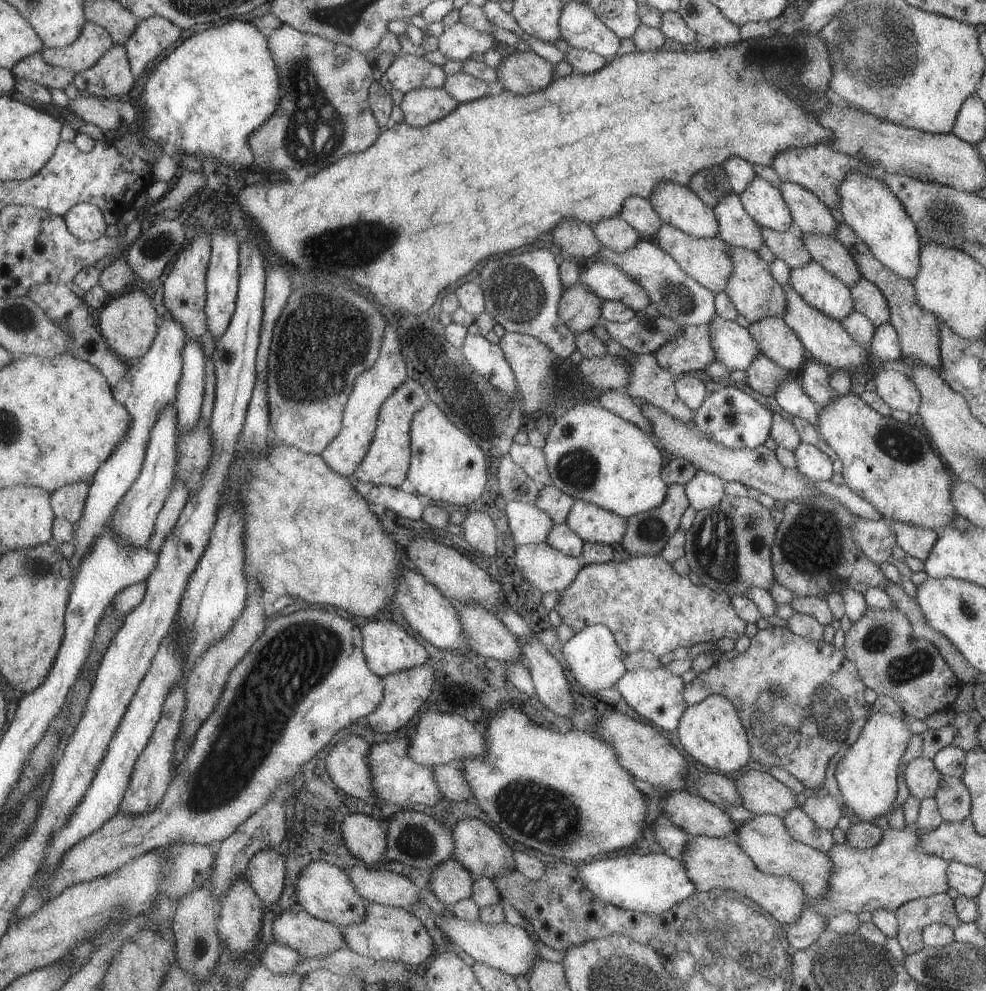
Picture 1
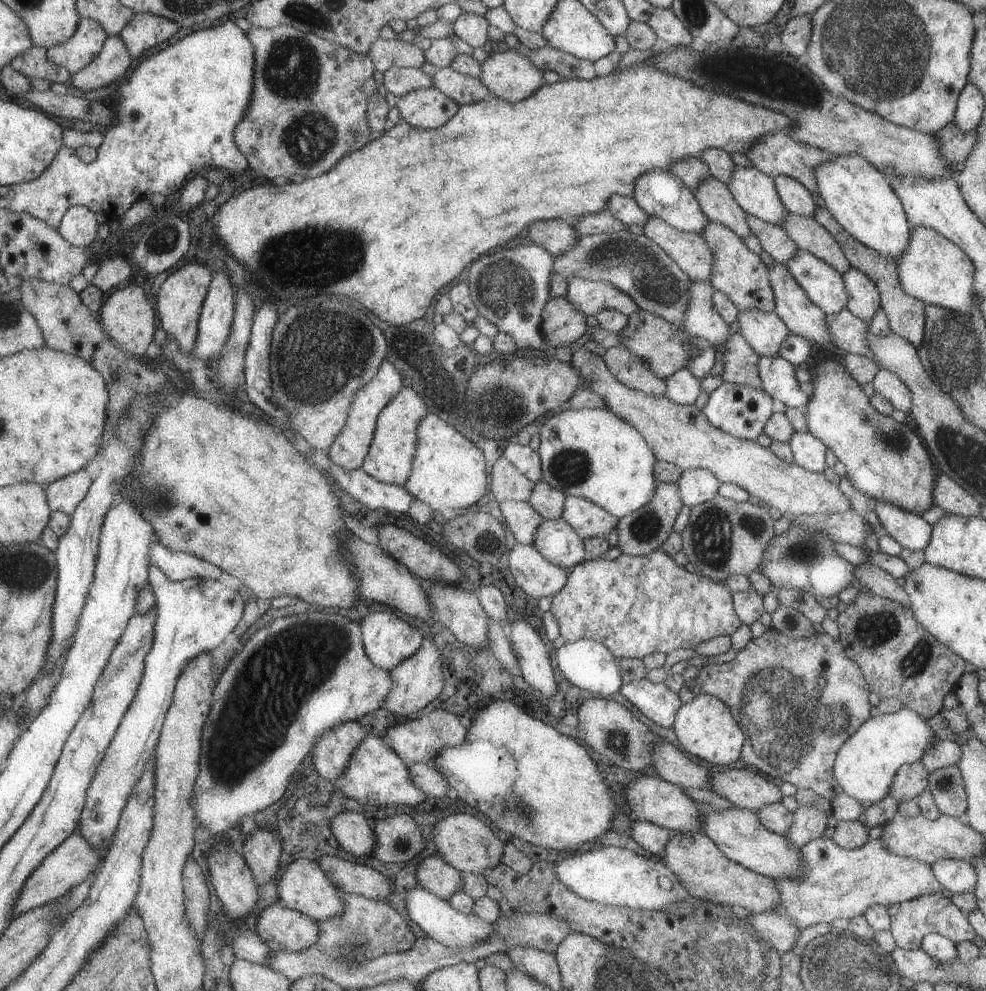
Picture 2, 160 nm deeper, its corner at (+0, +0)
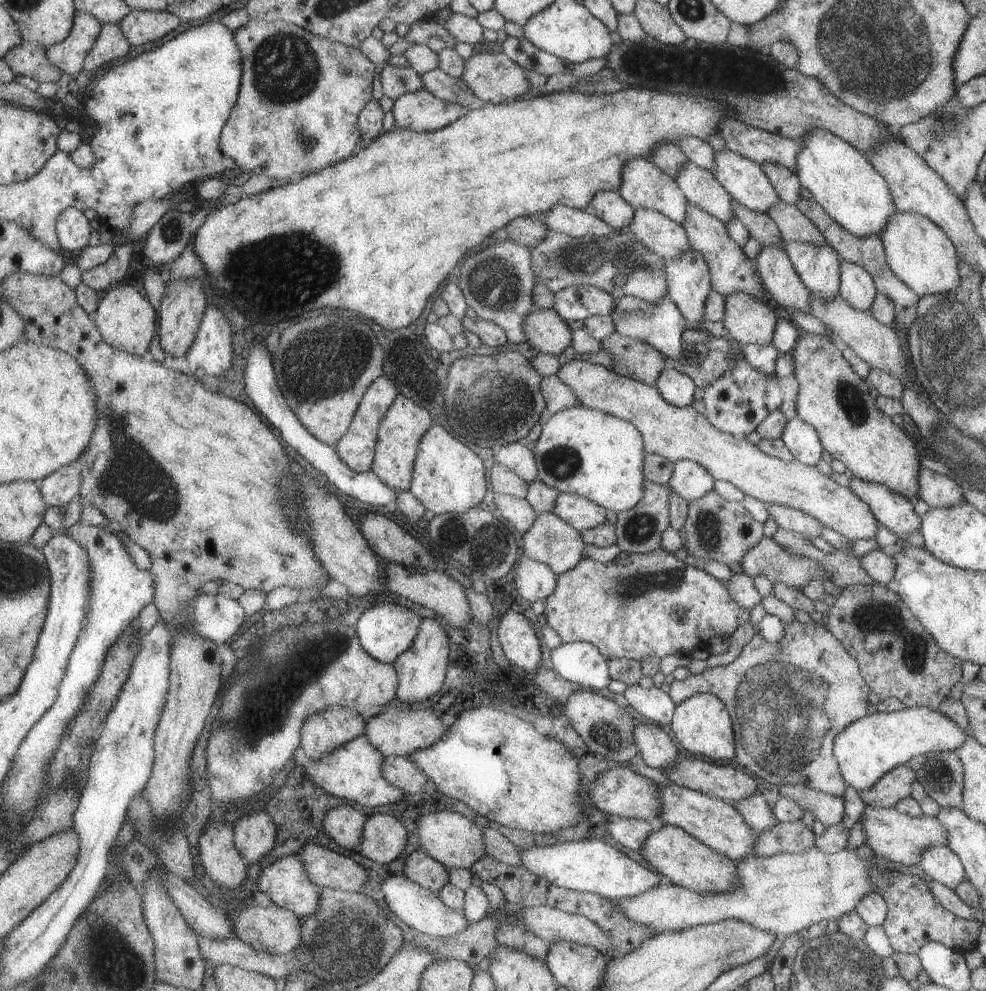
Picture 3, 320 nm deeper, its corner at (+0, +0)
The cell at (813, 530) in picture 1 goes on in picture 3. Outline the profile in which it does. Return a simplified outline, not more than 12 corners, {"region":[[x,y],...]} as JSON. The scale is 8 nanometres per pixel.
{"region":[[765,536],[739,564],[752,578],[799,590],[828,578],[819,563],[786,553]]}

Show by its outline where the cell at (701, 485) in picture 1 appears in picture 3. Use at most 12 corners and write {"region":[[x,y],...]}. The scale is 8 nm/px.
{"region":[[673,463],[668,482],[685,500],[712,490],[714,478],[700,464]]}

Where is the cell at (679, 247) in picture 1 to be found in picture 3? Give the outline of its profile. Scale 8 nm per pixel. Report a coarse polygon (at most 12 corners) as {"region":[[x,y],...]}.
{"region":[[634,208],[627,230],[662,259],[690,248],[683,227]]}

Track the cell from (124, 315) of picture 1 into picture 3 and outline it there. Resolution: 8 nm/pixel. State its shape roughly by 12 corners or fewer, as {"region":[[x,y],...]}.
{"region":[[119,283],[94,320],[113,348],[143,356],[157,334],[157,310]]}

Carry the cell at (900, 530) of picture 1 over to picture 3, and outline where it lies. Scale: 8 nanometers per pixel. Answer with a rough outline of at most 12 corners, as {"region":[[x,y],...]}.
{"region":[[849,477],[849,490],[879,525],[904,540],[920,530],[911,499]]}

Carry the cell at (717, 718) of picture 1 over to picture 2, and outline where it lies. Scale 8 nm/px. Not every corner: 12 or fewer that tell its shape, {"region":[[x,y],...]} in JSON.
{"region":[[700,694],[676,710],[683,752],[715,766],[745,740],[730,710]]}

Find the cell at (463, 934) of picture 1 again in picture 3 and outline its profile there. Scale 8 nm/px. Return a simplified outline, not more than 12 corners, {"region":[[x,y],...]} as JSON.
{"region":[[404,873],[382,882],[388,910],[414,932],[453,938],[471,924]]}

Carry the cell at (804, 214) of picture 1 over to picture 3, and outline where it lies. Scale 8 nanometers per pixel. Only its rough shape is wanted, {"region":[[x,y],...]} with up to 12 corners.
{"region":[[777,163],[761,168],[781,201],[796,203],[800,182]]}

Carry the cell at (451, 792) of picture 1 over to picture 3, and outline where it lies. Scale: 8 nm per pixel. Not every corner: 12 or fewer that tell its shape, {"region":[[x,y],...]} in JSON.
{"region":[[406,756],[384,758],[385,778],[406,794],[417,794],[427,776]]}

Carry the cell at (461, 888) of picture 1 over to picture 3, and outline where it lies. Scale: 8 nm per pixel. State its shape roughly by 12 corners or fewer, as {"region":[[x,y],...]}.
{"region":[[417,849],[401,873],[438,893],[450,881],[444,864]]}

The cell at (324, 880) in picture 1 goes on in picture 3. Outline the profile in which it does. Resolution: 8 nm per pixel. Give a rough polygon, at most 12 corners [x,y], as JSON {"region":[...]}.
{"region":[[299,855],[269,863],[259,888],[299,917],[315,914],[322,887]]}

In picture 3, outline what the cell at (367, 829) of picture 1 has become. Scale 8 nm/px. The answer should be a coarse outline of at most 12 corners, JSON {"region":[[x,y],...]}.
{"region":[[353,806],[327,811],[324,829],[343,848],[361,844],[368,816]]}

